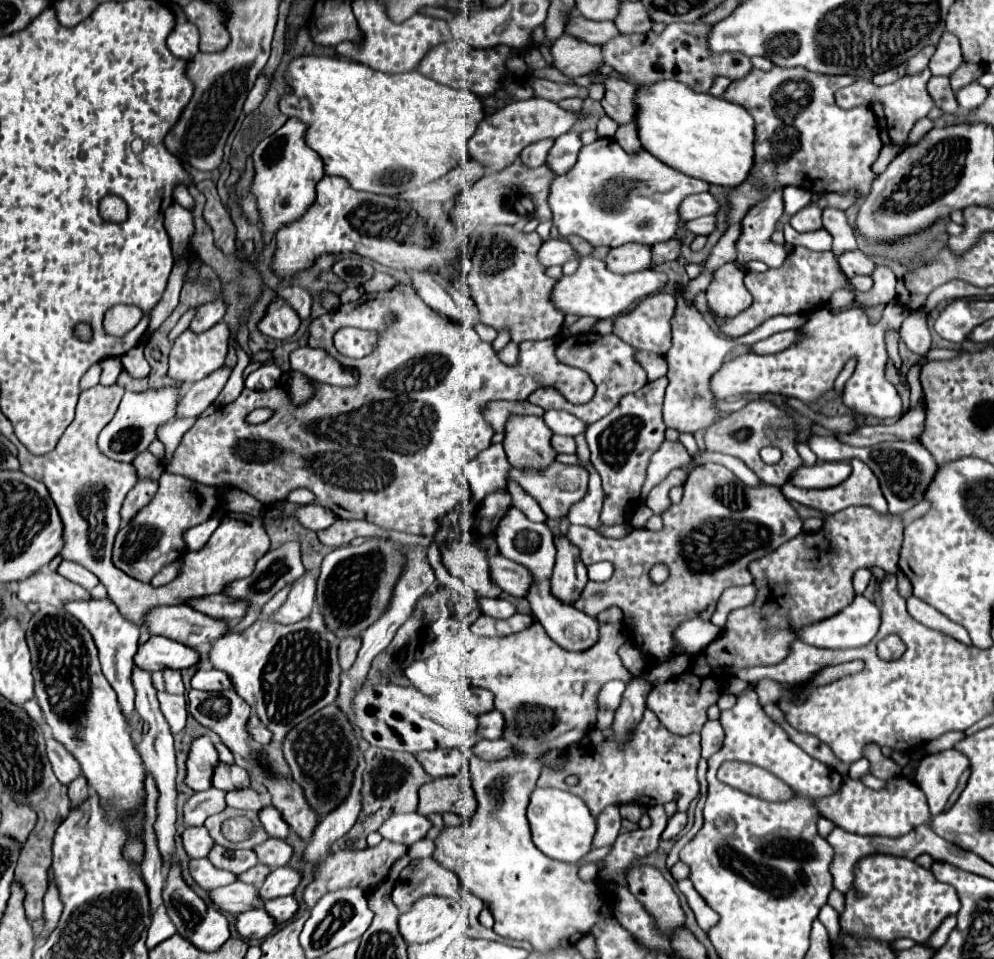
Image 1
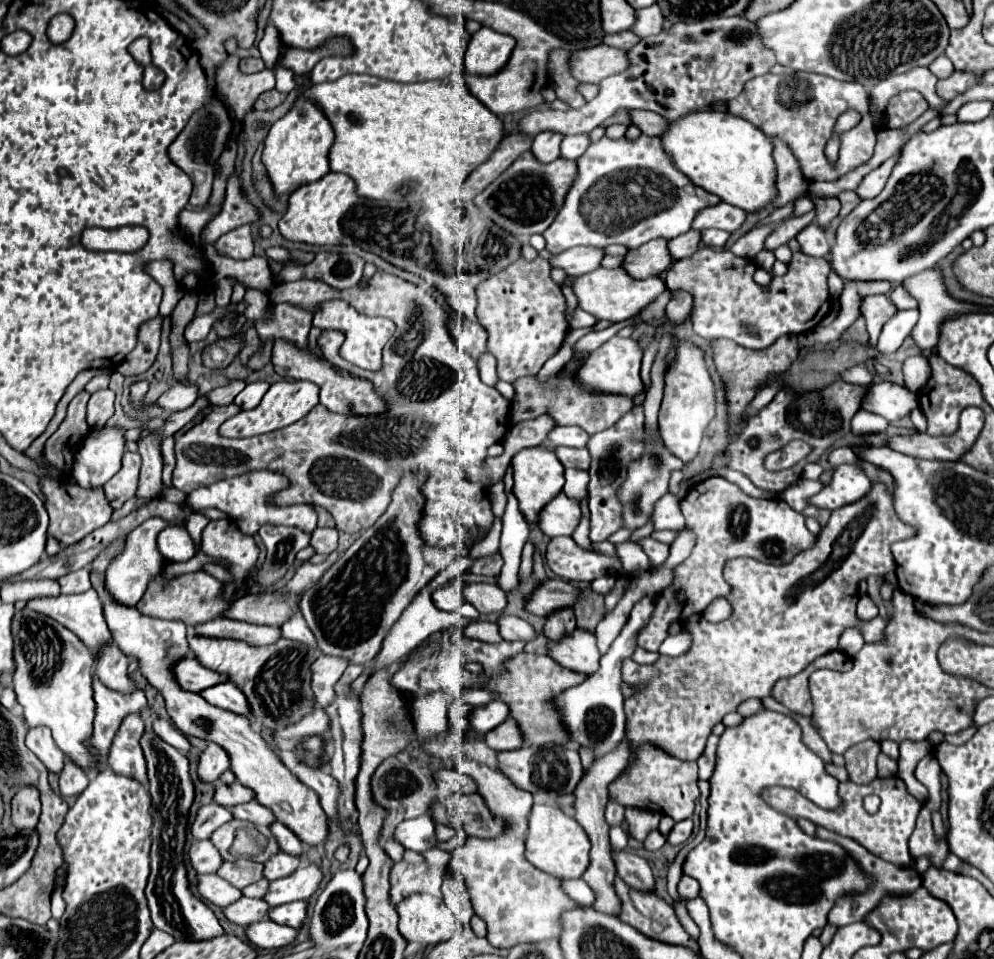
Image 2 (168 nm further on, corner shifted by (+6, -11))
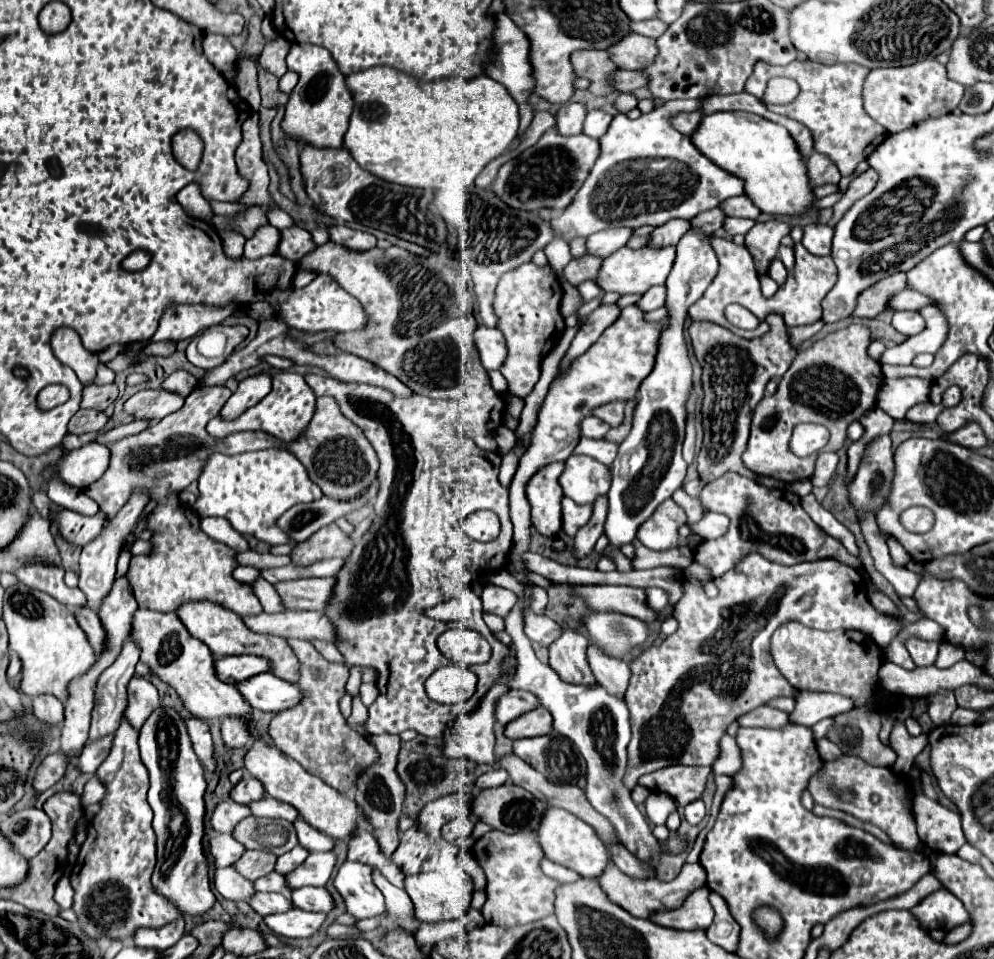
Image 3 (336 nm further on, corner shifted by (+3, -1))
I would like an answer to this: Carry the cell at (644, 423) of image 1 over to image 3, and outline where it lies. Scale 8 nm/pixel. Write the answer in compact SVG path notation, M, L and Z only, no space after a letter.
M599 496L599 498L595 500L595 504L593 504L593 516L591 516L591 520L575 534L573 554L575 554L577 558L585 556L587 552L593 550L597 538L603 534L603 524L605 524L605 518L607 518L607 510L609 510L607 498Z

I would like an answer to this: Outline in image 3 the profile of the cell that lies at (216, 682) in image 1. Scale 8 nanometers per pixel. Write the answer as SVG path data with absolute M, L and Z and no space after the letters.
M257 674L237 684L243 698L261 712L279 712L301 700L297 684L273 678L273 674Z

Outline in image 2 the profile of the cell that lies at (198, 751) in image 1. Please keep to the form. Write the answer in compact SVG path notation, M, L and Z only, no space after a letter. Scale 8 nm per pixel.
M210 742L208 748L200 756L200 764L198 764L200 780L216 782L220 778L220 774L228 768L230 768L230 758L228 758L226 750L222 750L222 746Z

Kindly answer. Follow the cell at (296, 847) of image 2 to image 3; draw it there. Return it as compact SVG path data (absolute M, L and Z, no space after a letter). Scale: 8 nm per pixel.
M297 818L293 822L295 830L297 830L297 840L299 844L309 850L309 852L327 852L333 848L333 838L321 834L319 830L315 830L313 826L309 826L305 820Z

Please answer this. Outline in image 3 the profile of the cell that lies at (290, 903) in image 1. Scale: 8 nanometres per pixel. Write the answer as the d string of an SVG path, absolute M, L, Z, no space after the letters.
M303 886L293 890L291 902L299 910L307 912L329 912L333 908L333 900L325 888L315 888L315 886Z

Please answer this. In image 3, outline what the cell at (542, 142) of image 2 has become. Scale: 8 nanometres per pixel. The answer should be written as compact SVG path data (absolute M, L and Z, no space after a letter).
M565 104L555 116L555 130L561 136L575 136L581 134L581 126L585 120L585 106L583 104Z

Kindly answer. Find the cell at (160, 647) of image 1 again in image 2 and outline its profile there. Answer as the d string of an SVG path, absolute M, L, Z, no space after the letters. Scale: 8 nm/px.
M184 658L174 668L178 684L182 684L184 690L190 692L202 692L210 686L228 682L228 676L220 676L218 672L212 672L210 668L202 666L196 658Z

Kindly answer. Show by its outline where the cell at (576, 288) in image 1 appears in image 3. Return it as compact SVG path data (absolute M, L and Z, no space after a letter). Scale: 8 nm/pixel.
M651 246L631 250L631 248L621 248L615 254L607 256L601 264L599 276L595 278L597 286L603 292L619 292L621 296L625 294L645 294L651 286L663 286L675 260L675 246L667 246L661 250L655 250Z

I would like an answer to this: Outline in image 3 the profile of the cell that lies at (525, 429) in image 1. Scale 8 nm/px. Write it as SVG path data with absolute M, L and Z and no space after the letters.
M553 462L539 468L527 482L527 500L531 504L531 522L543 536L557 536L561 530L561 498L563 490L559 486L559 476L565 470L563 462Z

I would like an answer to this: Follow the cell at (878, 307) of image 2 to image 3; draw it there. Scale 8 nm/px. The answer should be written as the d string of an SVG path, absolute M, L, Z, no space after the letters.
M903 290L899 294L893 294L889 300L891 310L919 310L921 306L933 304L931 298L925 298L923 294L917 294L915 290Z

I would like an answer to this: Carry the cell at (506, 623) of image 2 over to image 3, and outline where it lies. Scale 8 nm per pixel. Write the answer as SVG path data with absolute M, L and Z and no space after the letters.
M527 612L525 614L525 634L531 642L539 642L541 646L549 646L553 640L559 638L561 634L561 626L555 624L551 618L547 618L545 614L535 614L535 612Z

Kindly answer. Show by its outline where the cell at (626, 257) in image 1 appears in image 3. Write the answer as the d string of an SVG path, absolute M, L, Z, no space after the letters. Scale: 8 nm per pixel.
M669 220L663 226L655 228L649 234L649 246L655 248L663 248L663 246L675 246L681 236L689 230L689 222L681 222L681 220Z

